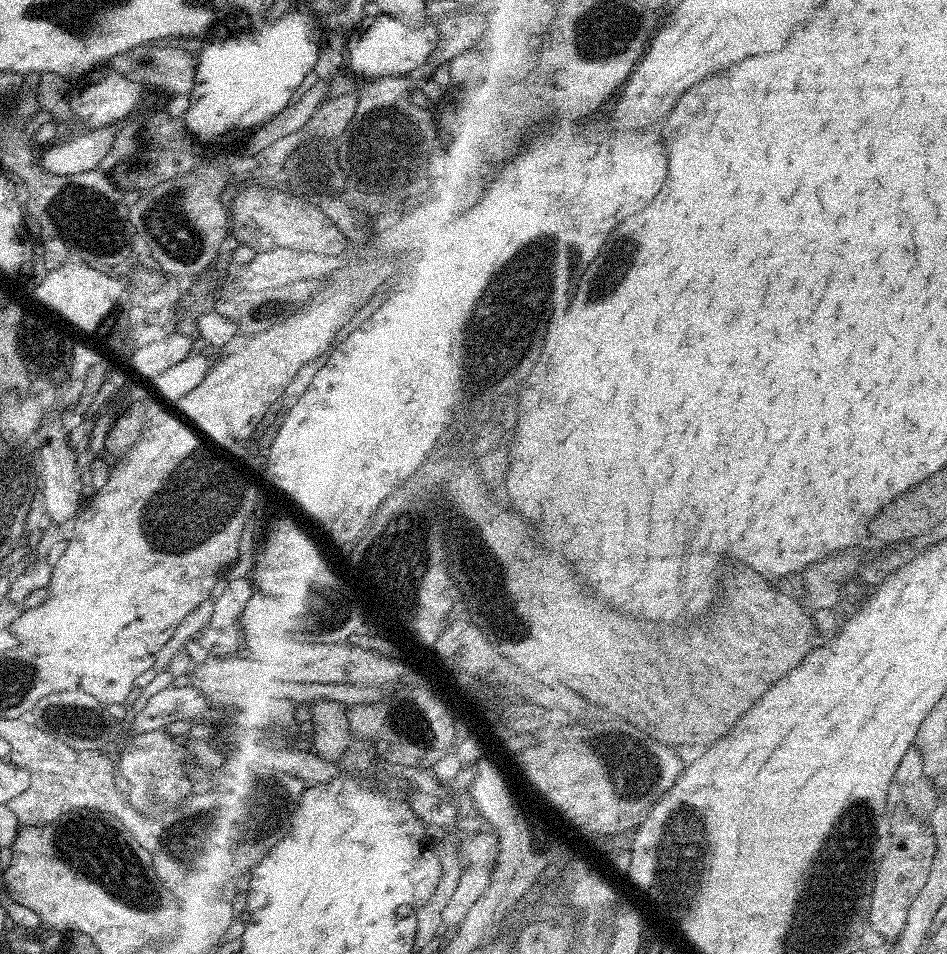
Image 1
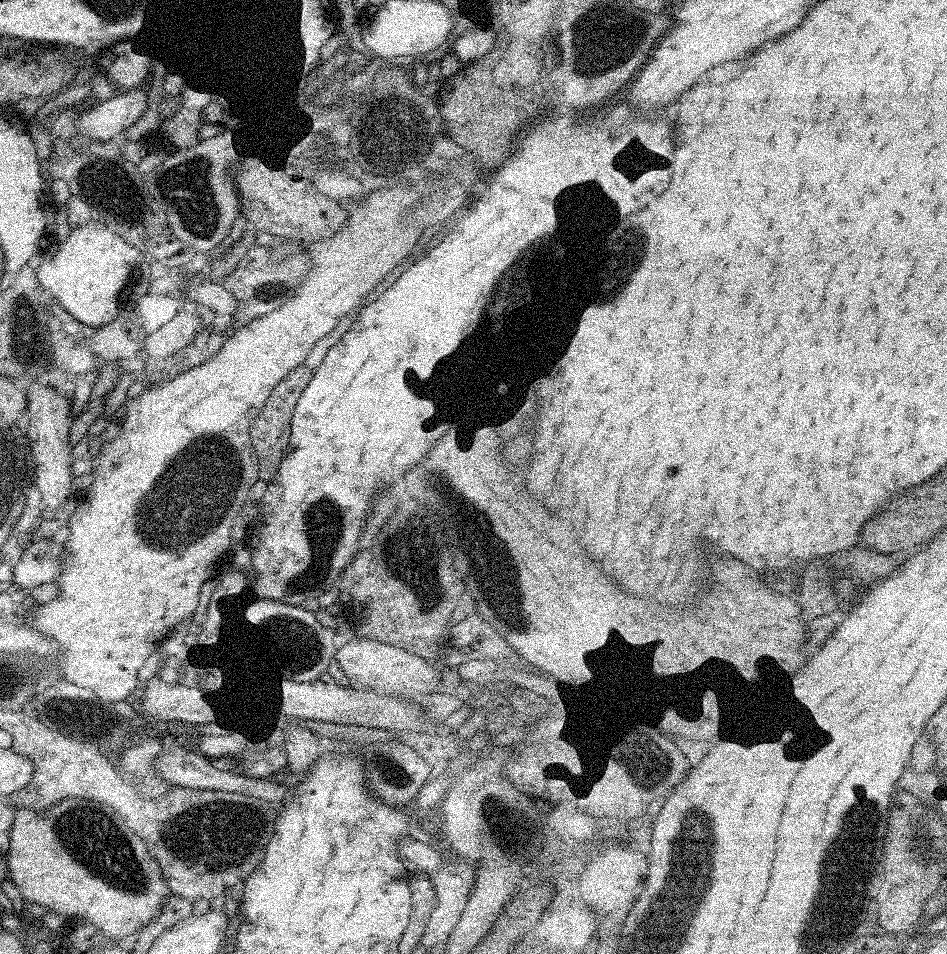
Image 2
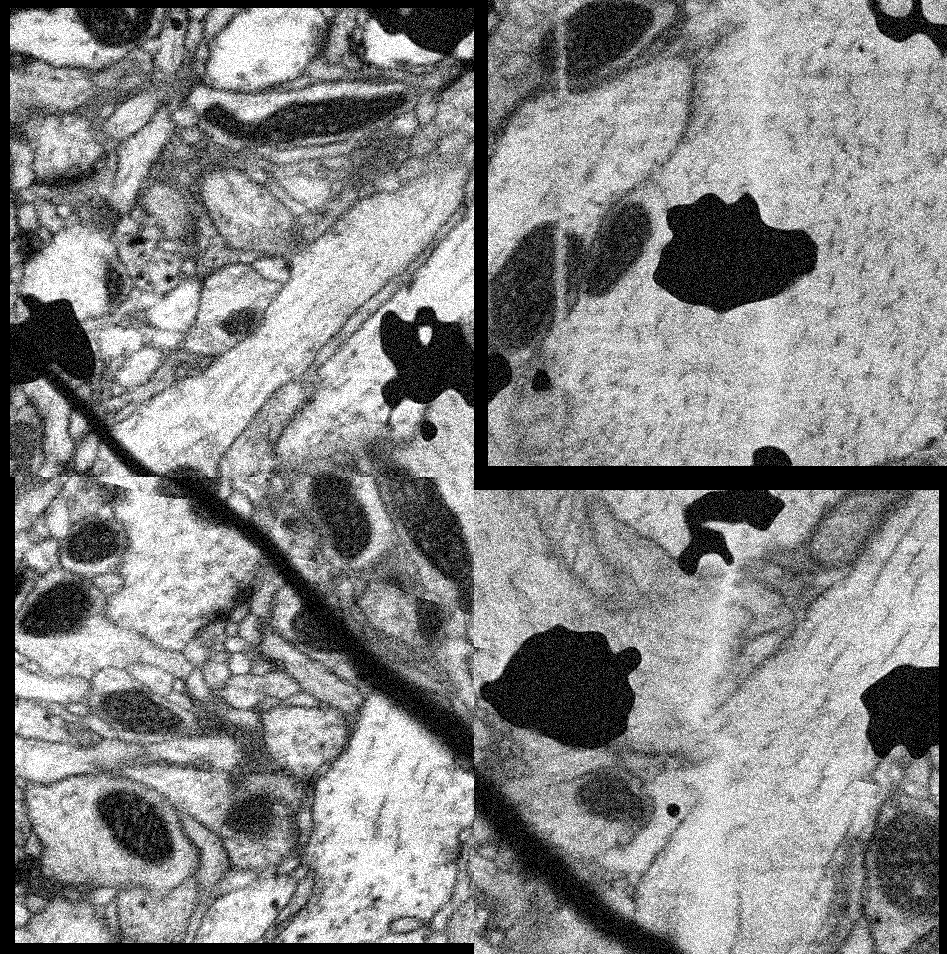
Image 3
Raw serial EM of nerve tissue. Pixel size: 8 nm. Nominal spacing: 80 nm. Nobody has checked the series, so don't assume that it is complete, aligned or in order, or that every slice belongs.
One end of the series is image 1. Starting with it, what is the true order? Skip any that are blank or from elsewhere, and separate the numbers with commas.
1, 2, 3

